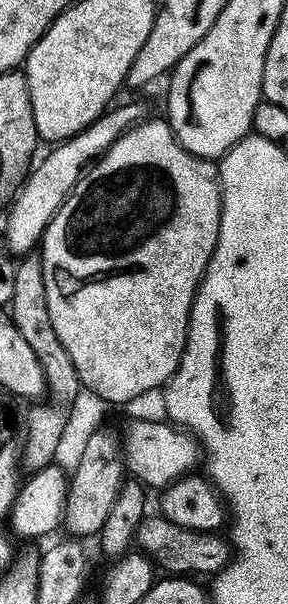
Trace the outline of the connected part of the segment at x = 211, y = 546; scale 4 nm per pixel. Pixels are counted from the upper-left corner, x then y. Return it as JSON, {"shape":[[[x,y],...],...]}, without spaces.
{"shape":[[[162,516],[148,517],[137,535],[137,546],[154,562],[160,571],[171,576],[199,576],[220,574],[233,561],[233,547],[226,537],[218,533],[202,534],[189,528],[180,528]]]}

